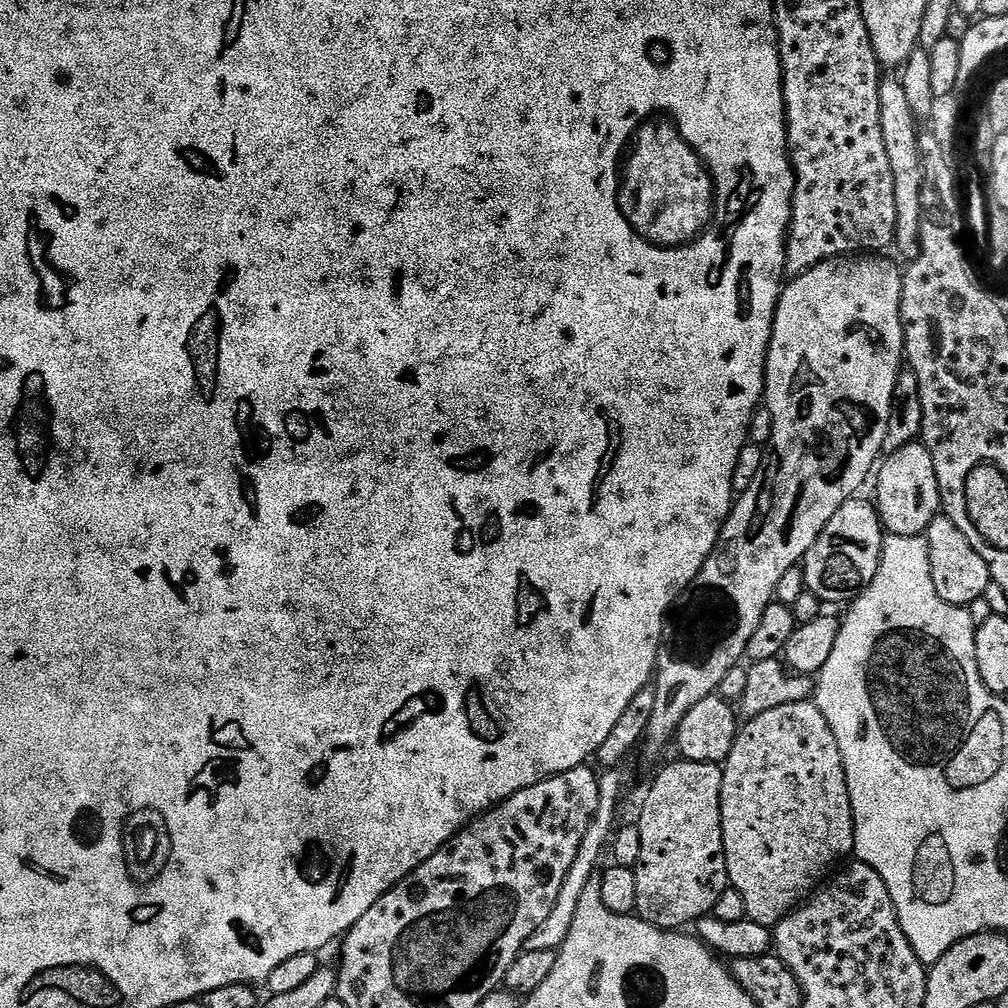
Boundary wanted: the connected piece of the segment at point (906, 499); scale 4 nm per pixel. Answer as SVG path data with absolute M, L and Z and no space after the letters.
M923 443L902 446L896 453L883 457L878 468L874 503L880 514L880 523L889 533L903 538L916 538L927 533L930 522L941 511L938 478L934 474L934 462Z

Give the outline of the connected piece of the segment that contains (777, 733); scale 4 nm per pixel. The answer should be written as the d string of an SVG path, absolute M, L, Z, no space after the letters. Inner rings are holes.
M803 700L793 704L783 704L778 706L778 710L766 710L766 714L758 714L751 717L747 723L748 725L745 728L743 725L737 731L734 746L730 750L727 760L722 765L724 781L722 782L722 794L720 795L720 813L722 814L724 853L726 854L726 866L728 867L728 879L731 887L740 891L747 904L747 919L765 926L775 926L789 912L796 911L801 902L807 901L817 891L818 885L837 867L835 864L843 856L851 857L853 855L856 843L854 842L852 803L848 797L848 779L844 773L842 754L838 750L838 742L834 738L834 730L830 730L830 722L826 722L822 710L816 703L812 700Z

